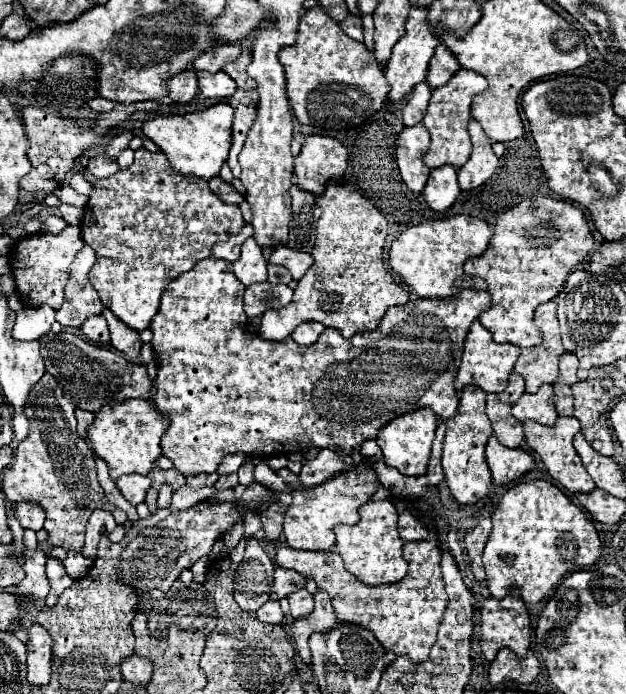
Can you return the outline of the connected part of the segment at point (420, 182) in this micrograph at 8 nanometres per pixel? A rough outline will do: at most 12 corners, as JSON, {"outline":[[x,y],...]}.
{"outline":[[405,128],[397,140],[397,166],[409,190],[421,192],[429,178],[423,156],[429,132]]}

